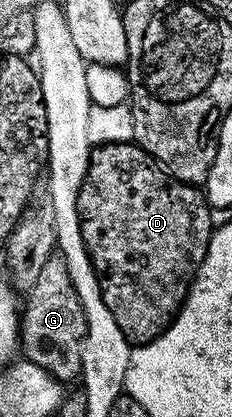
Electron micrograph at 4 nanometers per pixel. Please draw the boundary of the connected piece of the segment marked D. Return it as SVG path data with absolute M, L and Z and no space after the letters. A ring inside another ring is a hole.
M100 144L92 151L89 170L79 191L81 234L103 291L105 306L132 346L158 338L175 320L211 241L213 209L196 185L170 180L144 148L130 144Z

